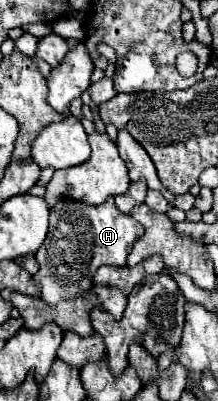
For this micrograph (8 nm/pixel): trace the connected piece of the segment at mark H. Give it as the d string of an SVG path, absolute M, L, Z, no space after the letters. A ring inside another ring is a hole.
M137 180L131 182L125 194L115 196L115 202L111 198L101 206L89 206L71 198L57 200L49 214L49 234L35 254L41 268L33 280L41 286L41 298L47 304L57 304L63 298L73 298L81 292L87 292L93 286L95 270L103 264L125 266L133 242L139 238L139 234L143 234L143 226L119 210L131 210L135 204L141 204L145 200L145 192L145 180Z

